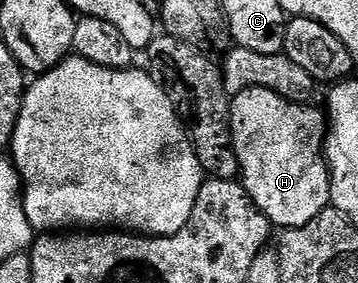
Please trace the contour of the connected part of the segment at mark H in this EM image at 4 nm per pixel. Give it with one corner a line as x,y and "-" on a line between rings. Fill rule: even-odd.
246,88
240,94
235,95
230,102
230,138
234,143
236,157
240,160
242,167
242,182
253,202
260,207
260,211
268,217
269,222
276,228
287,228
293,230
299,226
310,224
310,220
317,218
323,210
329,209
332,202
332,175
329,163
326,161
326,139
330,133
330,122
323,109
315,110
317,107
312,104
301,104
291,102
280,94
275,94
270,88

